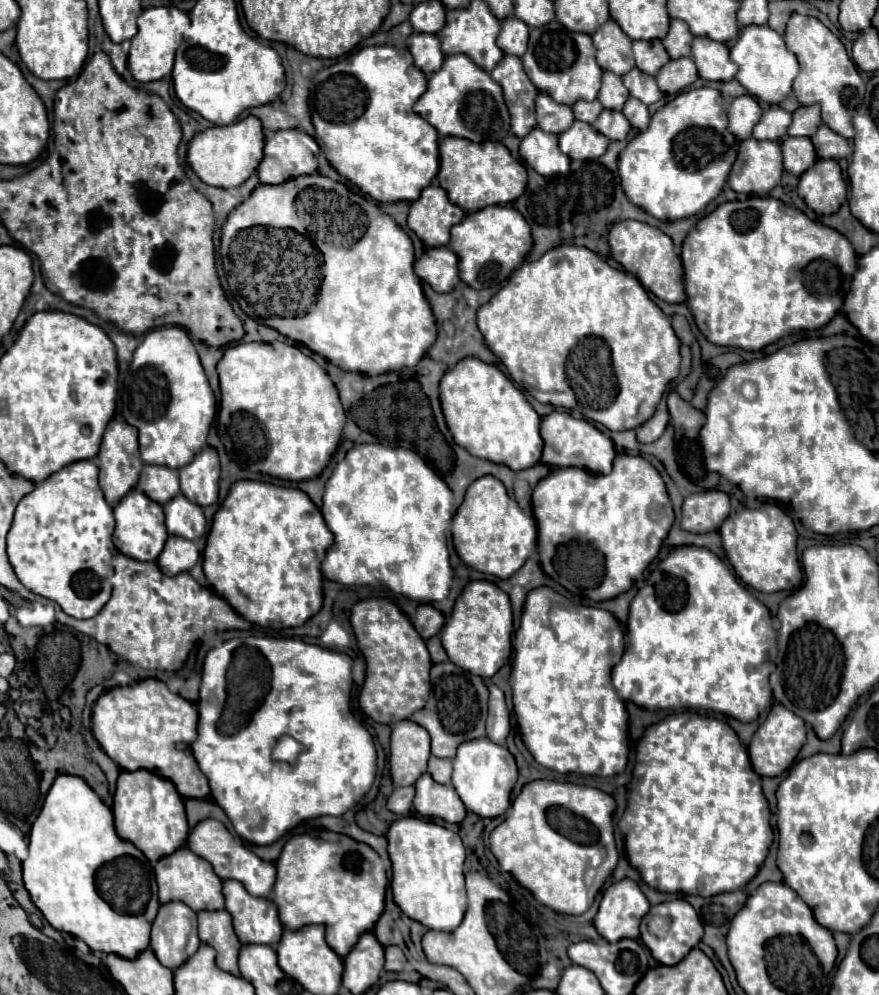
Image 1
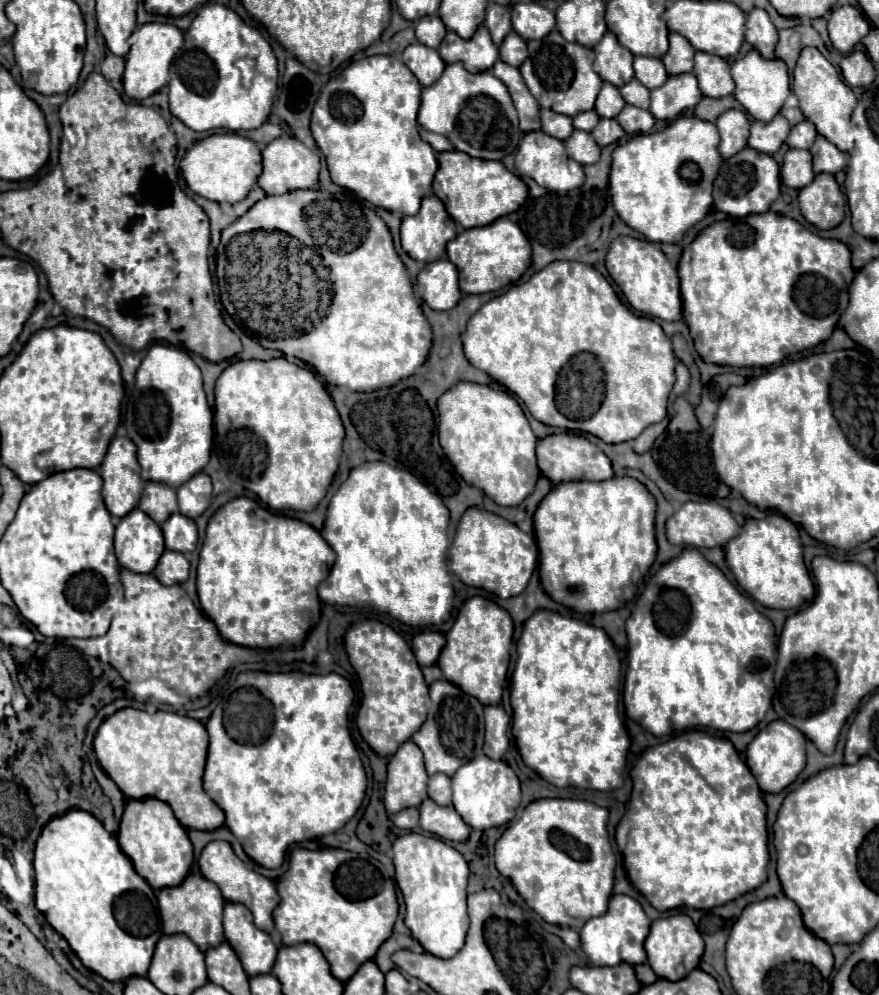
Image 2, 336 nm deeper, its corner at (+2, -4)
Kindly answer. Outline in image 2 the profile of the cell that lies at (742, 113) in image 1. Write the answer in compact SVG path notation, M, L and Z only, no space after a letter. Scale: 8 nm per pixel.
M728 109L716 119L716 127L720 131L720 155L724 159L736 155L740 149L746 147L750 121L744 111Z

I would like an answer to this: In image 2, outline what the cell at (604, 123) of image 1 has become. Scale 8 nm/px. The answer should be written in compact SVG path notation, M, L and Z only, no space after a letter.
M600 119L600 125L596 125L596 129L592 131L592 137L596 139L596 143L600 147L610 145L618 139L624 137L624 129L620 127L620 123L616 119Z

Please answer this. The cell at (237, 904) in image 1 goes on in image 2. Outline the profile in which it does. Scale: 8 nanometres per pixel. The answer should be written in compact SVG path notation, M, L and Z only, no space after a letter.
M240 903L224 905L224 935L248 975L270 973L276 959L276 945L270 935L254 925L252 913Z

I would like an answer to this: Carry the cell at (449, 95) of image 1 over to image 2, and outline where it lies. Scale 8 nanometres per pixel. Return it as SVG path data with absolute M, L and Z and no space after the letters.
M460 63L446 65L442 77L432 83L428 89L422 89L422 105L418 111L418 129L420 137L432 145L434 151L464 151L470 157L480 159L504 159L514 153L522 131L518 129L518 115L512 105L506 85L496 79L492 73L468 73Z

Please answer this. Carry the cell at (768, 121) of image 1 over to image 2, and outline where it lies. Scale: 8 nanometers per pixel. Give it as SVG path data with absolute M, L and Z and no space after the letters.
M776 115L772 121L764 123L764 121L754 121L750 127L750 137L748 137L748 145L760 153L776 153L780 149L780 145L784 143L784 139L790 133L790 123L786 117Z

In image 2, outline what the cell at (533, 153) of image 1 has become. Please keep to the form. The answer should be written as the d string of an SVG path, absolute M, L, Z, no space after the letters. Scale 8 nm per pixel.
M532 131L532 133L526 133L520 147L518 147L518 153L516 153L516 169L520 175L528 175L532 177L540 187L546 187L550 191L570 191L570 189L576 189L584 183L584 171L582 171L582 165L568 159L566 155L566 149L564 149L564 143L556 137L550 137L542 131Z

